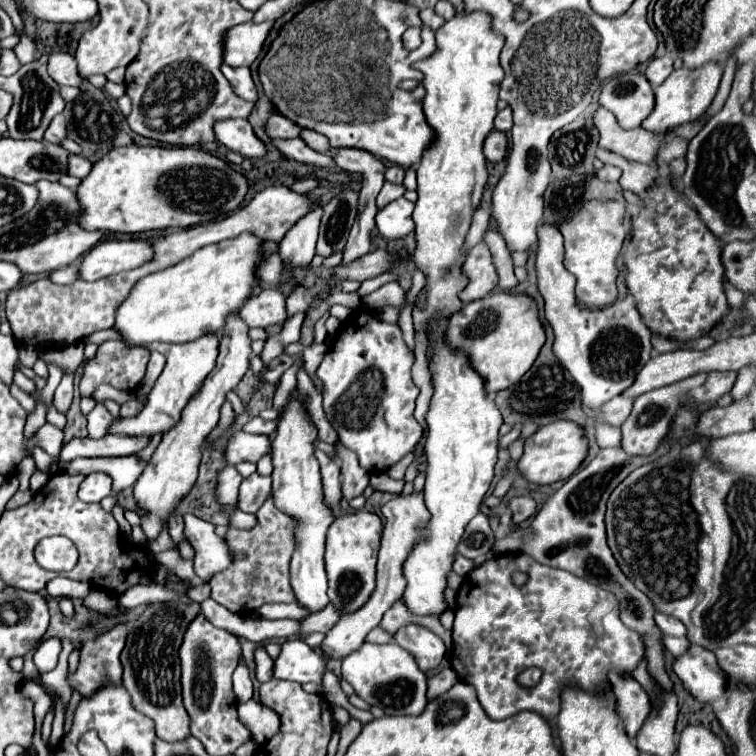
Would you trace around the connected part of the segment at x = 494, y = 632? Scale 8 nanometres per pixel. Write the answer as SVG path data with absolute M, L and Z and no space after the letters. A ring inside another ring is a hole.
M524 553L496 555L492 561L466 575L458 589L454 613L454 647L450 653L450 665L460 681L466 681L476 689L478 701L490 719L506 719L520 711L536 711L554 723L560 711L560 689L564 683L584 687L588 691L598 691L600 685L608 685L610 671L632 673L644 655L642 637L622 625L618 617L618 601L614 601L610 593L568 571L540 565ZM514 571L524 571L528 575L524 587L516 587L512 583ZM528 667L542 667L544 671L542 681L536 687L522 687L516 681L516 677Z

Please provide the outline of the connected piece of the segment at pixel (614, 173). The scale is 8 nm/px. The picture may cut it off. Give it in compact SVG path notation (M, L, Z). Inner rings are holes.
M606 165L600 171L596 171L596 177L602 179L602 181L618 181L620 179L620 169L612 167L612 165Z

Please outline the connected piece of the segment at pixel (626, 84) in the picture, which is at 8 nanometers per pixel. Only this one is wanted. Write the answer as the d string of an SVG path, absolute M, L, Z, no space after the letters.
M634 71L610 77L600 91L600 105L614 113L624 129L640 127L654 109L654 91L644 75Z

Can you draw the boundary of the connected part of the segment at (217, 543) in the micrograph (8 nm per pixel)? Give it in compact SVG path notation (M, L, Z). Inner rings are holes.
M192 513L184 515L184 535L196 551L194 557L194 573L210 581L214 573L220 573L230 565L230 551L222 545L222 539L214 533L214 525L198 519Z

